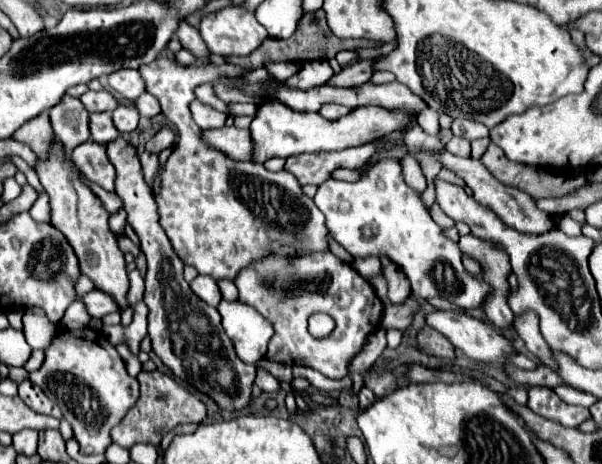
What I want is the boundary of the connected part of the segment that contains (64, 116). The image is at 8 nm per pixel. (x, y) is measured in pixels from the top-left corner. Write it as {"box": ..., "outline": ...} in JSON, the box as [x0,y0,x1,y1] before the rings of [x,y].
{"box":[50,95,90,151],"outline":[[[64,95],[62,101],[50,109],[50,119],[54,135],[68,151],[90,139],[90,113],[78,99]]]}

